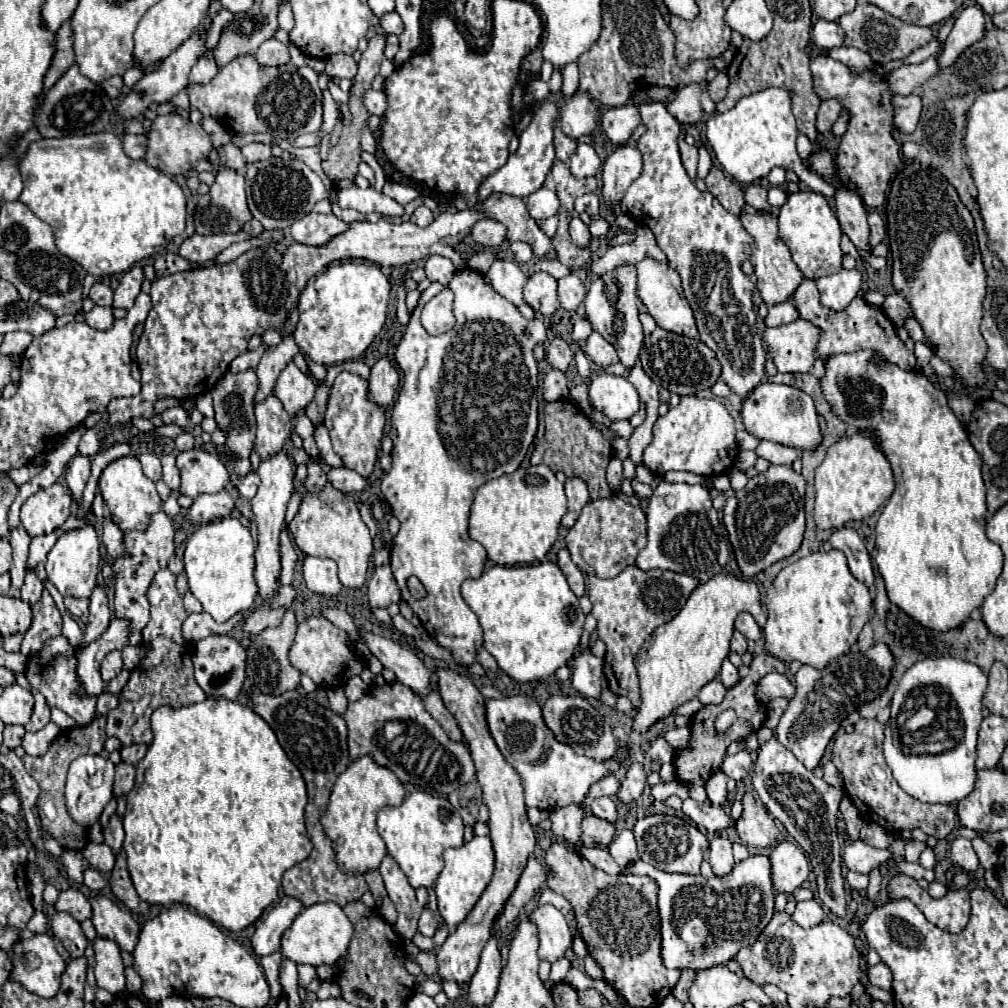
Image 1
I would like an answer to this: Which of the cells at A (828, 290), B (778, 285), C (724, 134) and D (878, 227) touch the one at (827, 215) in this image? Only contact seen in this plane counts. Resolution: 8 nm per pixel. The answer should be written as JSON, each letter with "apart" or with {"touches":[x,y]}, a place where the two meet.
{"A":{"touches":[829,274]},"B":{"touches":[788,248]},"C":{"touches":[818,192]},"D":"apart"}

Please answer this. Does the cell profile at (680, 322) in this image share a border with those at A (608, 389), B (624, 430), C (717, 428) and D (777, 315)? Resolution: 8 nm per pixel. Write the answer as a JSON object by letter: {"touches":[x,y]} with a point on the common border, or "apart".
{"A":"apart","B":"apart","C":"apart","D":"apart"}

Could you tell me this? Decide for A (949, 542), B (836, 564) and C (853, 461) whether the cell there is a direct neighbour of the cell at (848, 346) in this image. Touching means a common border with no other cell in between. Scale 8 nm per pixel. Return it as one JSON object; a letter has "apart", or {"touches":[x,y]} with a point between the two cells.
{"A":{"touches":[875,355]},"B":"apart","C":"apart"}

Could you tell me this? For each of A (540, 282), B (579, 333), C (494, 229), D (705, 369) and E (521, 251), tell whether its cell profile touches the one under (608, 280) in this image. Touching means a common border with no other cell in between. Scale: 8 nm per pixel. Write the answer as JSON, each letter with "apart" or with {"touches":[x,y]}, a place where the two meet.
{"A":"apart","B":{"touches":[589,324]},"C":"apart","D":{"touches":[641,347]},"E":"apart"}

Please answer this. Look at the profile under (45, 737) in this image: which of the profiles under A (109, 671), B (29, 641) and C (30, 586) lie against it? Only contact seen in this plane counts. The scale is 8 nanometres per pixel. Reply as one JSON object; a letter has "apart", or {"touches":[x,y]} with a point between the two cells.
{"A":"apart","B":"apart","C":"apart"}

